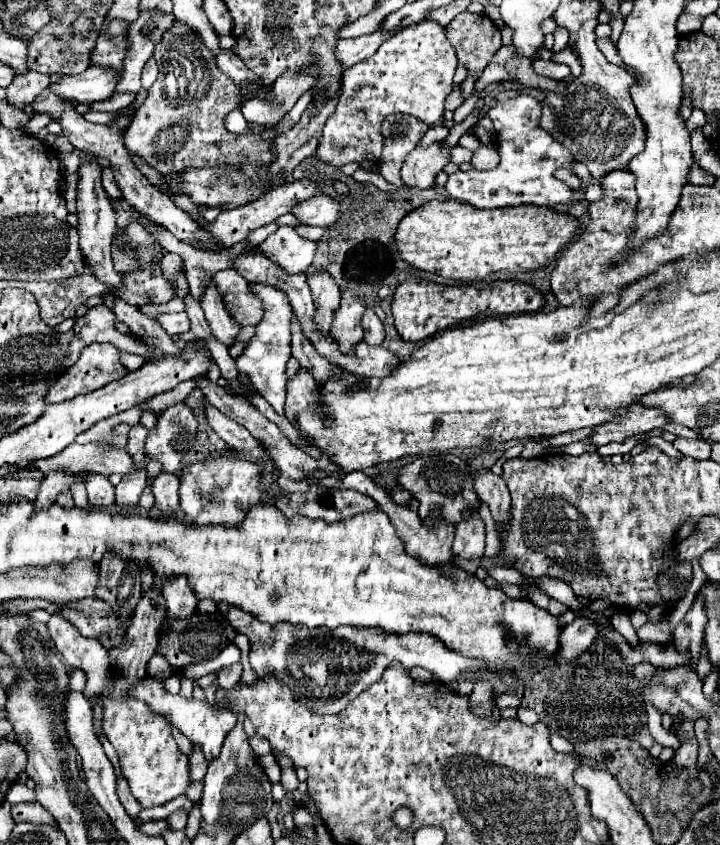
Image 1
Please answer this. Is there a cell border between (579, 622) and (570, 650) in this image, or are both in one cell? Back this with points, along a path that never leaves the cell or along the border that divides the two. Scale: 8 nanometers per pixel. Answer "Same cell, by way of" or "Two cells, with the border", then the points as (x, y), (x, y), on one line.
Same cell, by way of (570, 639)

